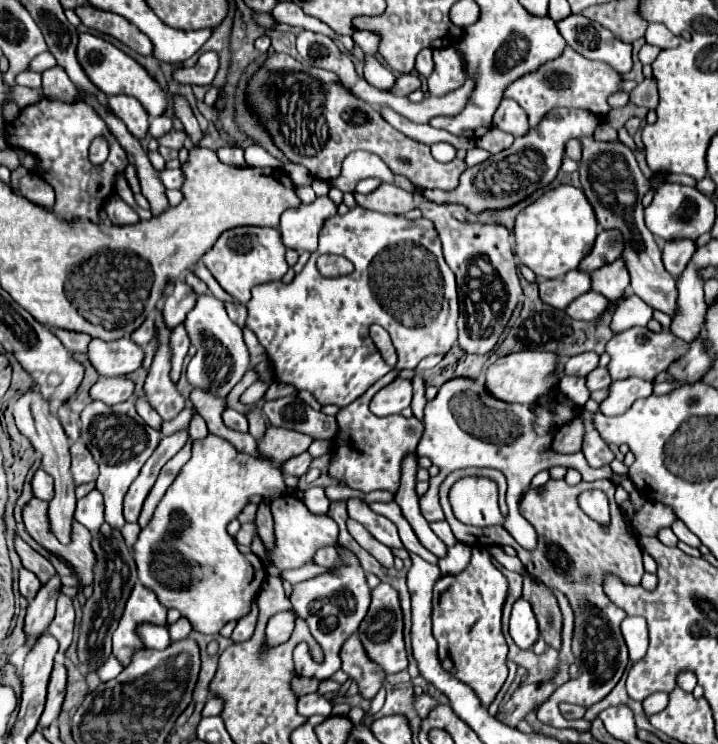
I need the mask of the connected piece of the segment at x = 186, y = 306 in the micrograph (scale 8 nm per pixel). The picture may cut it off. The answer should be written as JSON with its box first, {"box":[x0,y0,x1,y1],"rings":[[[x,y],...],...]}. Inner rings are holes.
{"box":[164,279,196,329],"rings":[[[182,279],[176,281],[166,299],[164,299],[164,321],[170,329],[174,329],[176,325],[180,325],[184,321],[184,317],[188,315],[188,311],[192,309],[192,305],[196,305],[196,293],[192,291],[190,285],[186,285]]]}

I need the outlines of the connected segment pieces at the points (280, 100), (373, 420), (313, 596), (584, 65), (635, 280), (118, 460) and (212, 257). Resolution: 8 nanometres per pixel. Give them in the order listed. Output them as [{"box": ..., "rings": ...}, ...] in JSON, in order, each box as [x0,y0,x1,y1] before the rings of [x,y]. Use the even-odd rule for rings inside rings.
[{"box":[248,51,466,191],"rings":[[[270,51],[270,59],[248,87],[248,99],[284,155],[292,163],[304,165],[312,177],[320,181],[336,179],[346,155],[358,149],[376,153],[392,173],[406,175],[418,189],[452,191],[458,185],[460,173],[466,169],[462,159],[438,163],[430,153],[430,145],[414,141],[390,127],[380,111],[352,97],[352,93],[340,85],[336,73],[304,65],[284,53]]]},{"box":[330,383,424,493],"rings":[[[374,383],[362,397],[352,401],[350,405],[342,407],[336,415],[340,431],[336,435],[336,445],[332,451],[330,475],[342,479],[348,487],[368,493],[376,489],[396,491],[400,487],[400,463],[408,453],[416,453],[416,445],[424,433],[424,423],[416,417],[404,415],[390,415],[390,417],[376,417],[370,413],[368,405],[374,393],[382,387],[382,383]]]},{"box":[292,565,370,679],"rings":[[[338,565],[334,571],[314,577],[310,581],[302,581],[292,589],[292,607],[294,611],[306,621],[312,637],[322,645],[326,659],[322,665],[314,663],[308,655],[308,645],[298,643],[294,649],[294,665],[296,675],[302,677],[316,677],[316,679],[330,679],[340,669],[340,649],[344,641],[358,631],[360,621],[366,617],[370,605],[370,591],[364,577],[364,569],[360,565]],[[340,603],[340,605],[332,605]]]},{"box":[504,45,622,129],"rings":[[[566,45],[560,57],[540,65],[536,73],[526,73],[524,77],[520,77],[520,81],[514,81],[512,85],[508,85],[508,89],[504,91],[504,97],[514,99],[528,113],[532,129],[540,125],[542,117],[548,111],[558,107],[586,109],[594,113],[600,121],[604,121],[610,111],[608,97],[620,91],[620,83],[622,83],[622,75],[616,73],[610,65],[602,61],[590,61]]]},{"box":[580,137,676,317],"rings":[[[584,137],[584,151],[582,151],[582,161],[580,161],[580,183],[582,189],[592,203],[596,211],[596,219],[602,229],[620,229],[626,247],[622,259],[628,265],[632,283],[630,289],[636,293],[640,299],[644,299],[650,307],[676,317],[676,279],[668,275],[662,263],[662,251],[654,239],[654,235],[648,231],[644,225],[644,207],[642,207],[642,197],[650,189],[648,179],[642,175],[634,153],[624,145],[624,143],[602,143],[596,141],[594,137]]]},{"box":[80,399,162,527],"rings":[[[128,399],[118,405],[104,405],[102,401],[92,401],[90,405],[86,405],[82,411],[80,437],[100,467],[100,475],[96,479],[96,489],[104,495],[106,521],[112,527],[122,527],[126,523],[122,517],[124,495],[126,495],[128,487],[132,485],[132,481],[138,477],[146,459],[156,449],[162,435],[156,433],[152,427],[144,425],[144,421],[136,413],[134,399]]]},{"box":[204,227,288,303],"rings":[[[238,227],[220,235],[214,247],[204,253],[204,265],[210,269],[214,279],[240,303],[250,301],[250,289],[260,283],[278,281],[288,271],[284,259],[286,247],[280,241],[278,229],[272,227]]]}]

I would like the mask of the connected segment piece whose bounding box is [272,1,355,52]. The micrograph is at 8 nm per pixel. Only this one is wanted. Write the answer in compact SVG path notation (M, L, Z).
M282 1L282 3L278 3L278 5L272 9L272 15L274 15L274 19L276 19L278 23L298 25L298 27L301 27L302 29L321 33L334 40L338 40L344 44L349 52L351 52L355 45L351 36L341 36L336 34L325 23L310 15L306 15L306 13L302 11L302 7L296 5L296 3L292 3L292 1Z

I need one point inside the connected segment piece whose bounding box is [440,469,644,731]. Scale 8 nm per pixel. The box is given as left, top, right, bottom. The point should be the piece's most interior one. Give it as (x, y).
(574, 552)

